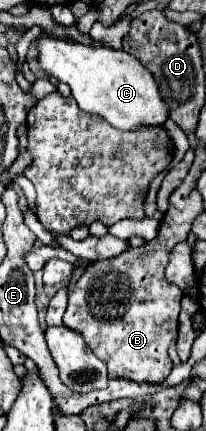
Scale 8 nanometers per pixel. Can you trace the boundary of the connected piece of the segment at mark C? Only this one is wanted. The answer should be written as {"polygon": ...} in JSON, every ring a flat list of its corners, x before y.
{"polygon":[[41,37,41,39,33,41,33,45,35,43,37,43,39,69,49,79,57,79,59,83,69,85,81,111,95,113,95,115,103,117,105,121,109,121,113,127,123,129,123,131,133,129,133,127,155,127,155,125,163,125,167,121,169,107,165,107,165,103,159,95,153,75,149,75,149,71,133,55,129,55,121,49,89,47,89,45,81,45,81,43,75,43,69,39,57,39,57,37]]}

